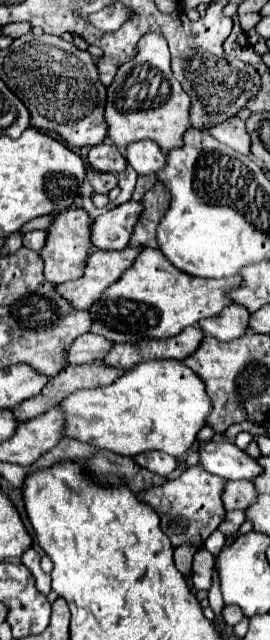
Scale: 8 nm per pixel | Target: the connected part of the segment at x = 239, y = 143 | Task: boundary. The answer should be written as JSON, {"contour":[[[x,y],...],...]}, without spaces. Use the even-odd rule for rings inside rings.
{"contour":[[[230,118],[228,122],[222,122],[220,126],[212,126],[212,130],[208,130],[208,132],[222,144],[234,148],[236,152],[250,154],[250,136],[244,128],[244,120]]]}

